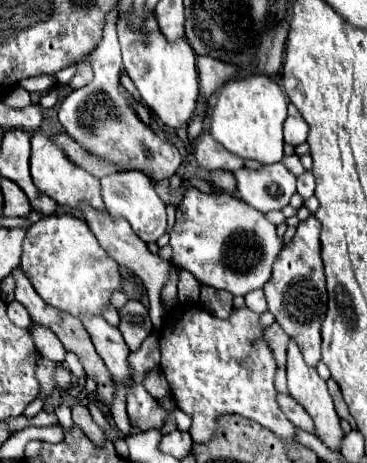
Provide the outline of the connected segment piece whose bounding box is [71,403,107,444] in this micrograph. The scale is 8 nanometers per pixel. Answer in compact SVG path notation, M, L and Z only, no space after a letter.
M77 403L71 406L71 410L73 410L73 422L75 422L95 444L103 444L103 442L107 440L105 434L103 434L103 430L93 422L87 406Z

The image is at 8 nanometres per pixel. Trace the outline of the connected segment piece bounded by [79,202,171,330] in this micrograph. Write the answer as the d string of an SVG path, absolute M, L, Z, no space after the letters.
M87 202L79 206L79 212L83 214L85 222L87 222L89 228L93 230L93 234L95 234L95 238L99 240L99 244L103 246L103 250L105 250L111 258L115 258L121 266L127 266L129 270L133 270L133 272L143 280L143 284L145 284L145 288L147 288L147 294L149 294L149 302L151 302L151 310L149 310L151 322L153 322L153 326L155 326L157 330L161 330L161 326L163 326L163 314L165 314L165 308L163 308L163 304L161 304L161 290L163 290L163 286L165 286L165 282L167 282L167 278L169 278L169 266L171 266L171 264L169 264L167 260L163 260L163 258L151 254L151 252L147 250L147 244L145 244L143 240L139 240L139 236L133 234L133 230L131 230L131 226L127 224L127 220L123 220L123 218L113 218L109 212L95 210L95 208L93 208L91 204L87 204Z

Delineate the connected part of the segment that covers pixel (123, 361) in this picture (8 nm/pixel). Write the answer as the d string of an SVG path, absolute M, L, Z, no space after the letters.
M91 316L91 320L87 320L85 328L91 334L95 350L103 358L107 370L111 372L111 380L117 388L113 404L111 404L111 416L113 416L115 424L125 422L127 420L127 412L125 412L127 394L129 394L129 386L133 384L133 376L135 376L135 372L127 360L129 348L125 344L121 332L117 328L109 326L103 316Z

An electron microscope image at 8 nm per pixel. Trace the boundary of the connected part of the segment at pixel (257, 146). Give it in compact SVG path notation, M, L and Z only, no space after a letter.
M247 76L229 80L211 110L209 132L229 152L273 164L283 158L283 122L287 118L287 94L269 76Z

